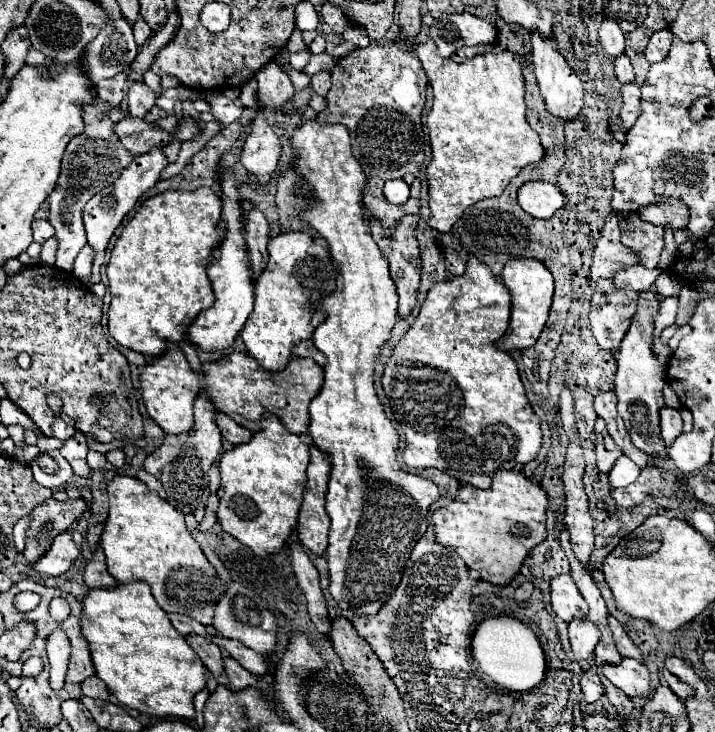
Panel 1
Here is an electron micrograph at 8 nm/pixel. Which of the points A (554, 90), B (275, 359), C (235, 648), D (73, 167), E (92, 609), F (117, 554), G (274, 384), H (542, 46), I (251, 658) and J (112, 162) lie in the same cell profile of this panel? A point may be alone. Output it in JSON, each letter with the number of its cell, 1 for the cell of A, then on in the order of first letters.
{"A":1,"B":2,"C":3,"D":4,"E":5,"F":6,"G":7,"H":1,"I":3,"J":4}

